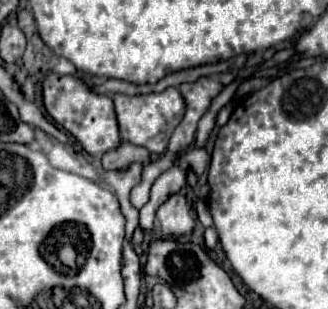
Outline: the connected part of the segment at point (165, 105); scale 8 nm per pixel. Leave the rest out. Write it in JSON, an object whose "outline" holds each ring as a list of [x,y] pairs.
{"outline":[[[170,87],[164,93],[150,93],[138,97],[128,97],[118,93],[114,95],[114,105],[116,105],[116,117],[118,117],[122,139],[134,145],[142,145],[152,153],[166,151],[172,133],[176,125],[182,121],[186,111],[186,101],[176,87]]]}

